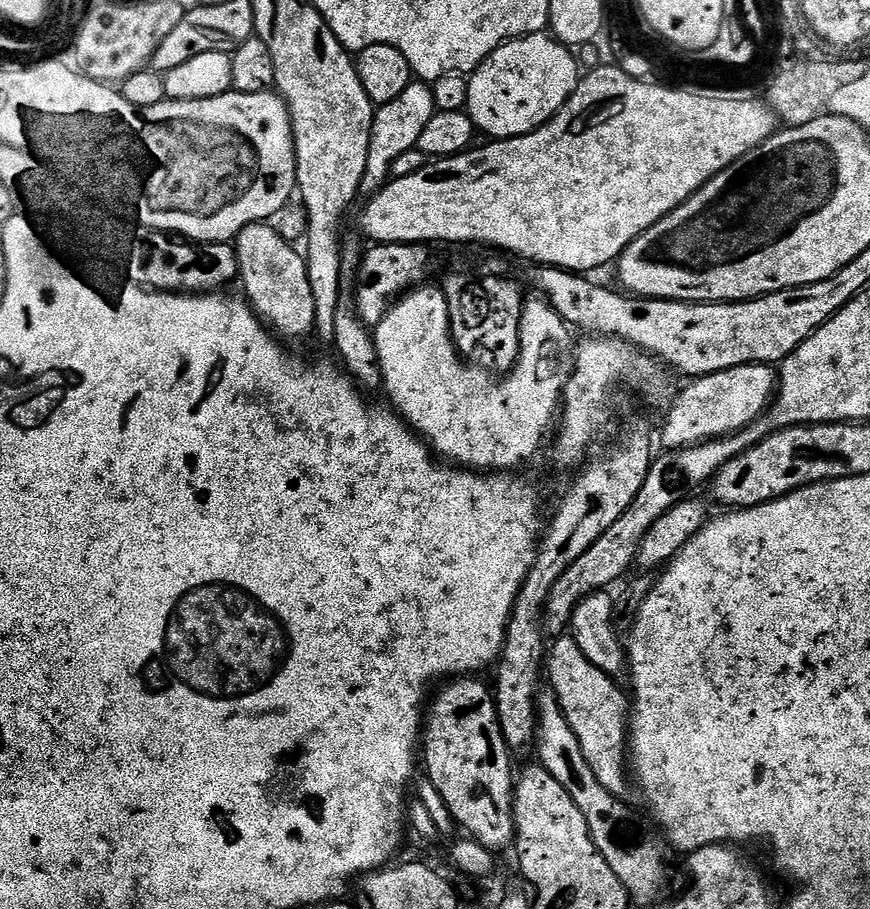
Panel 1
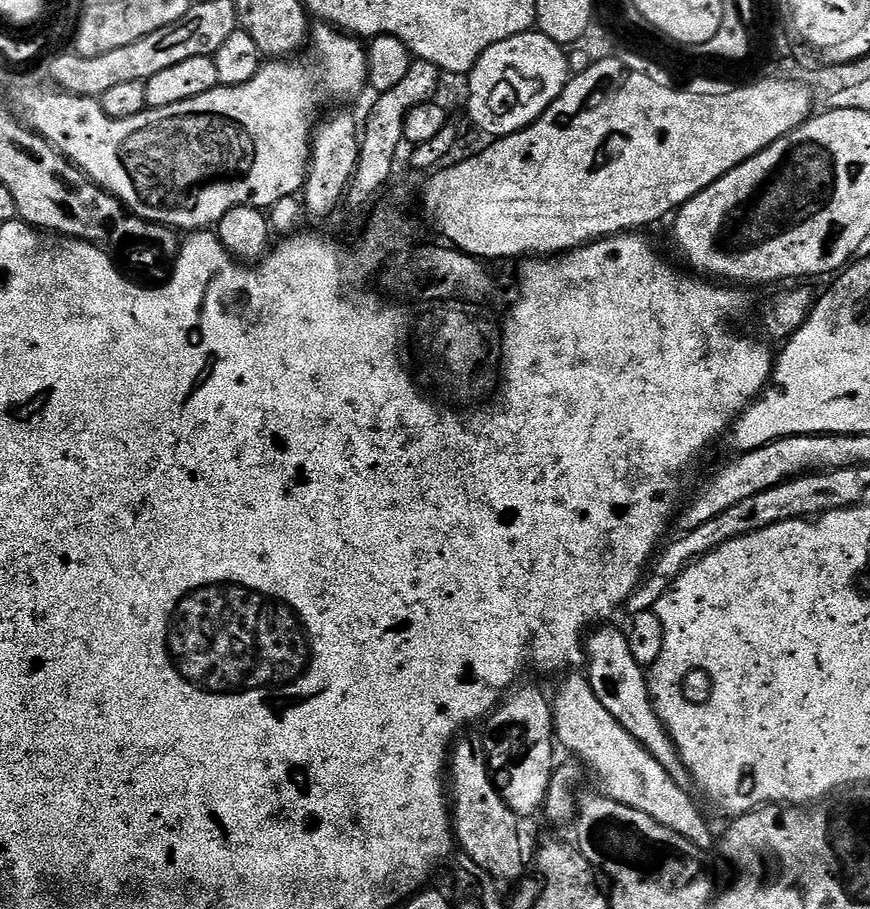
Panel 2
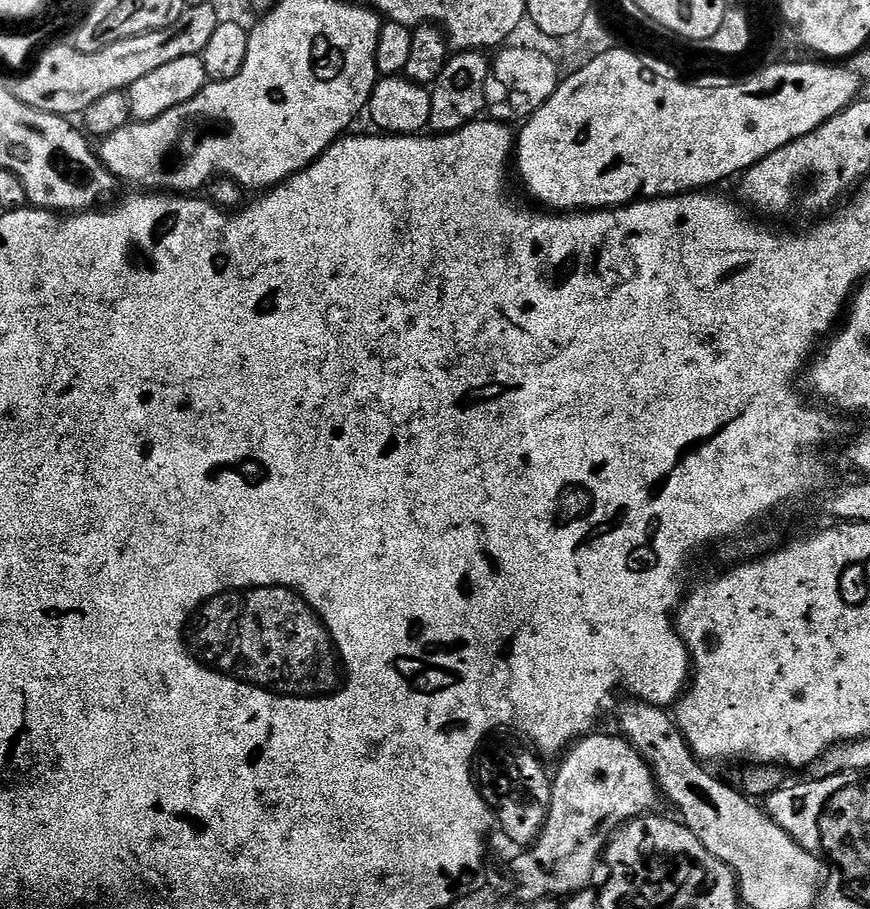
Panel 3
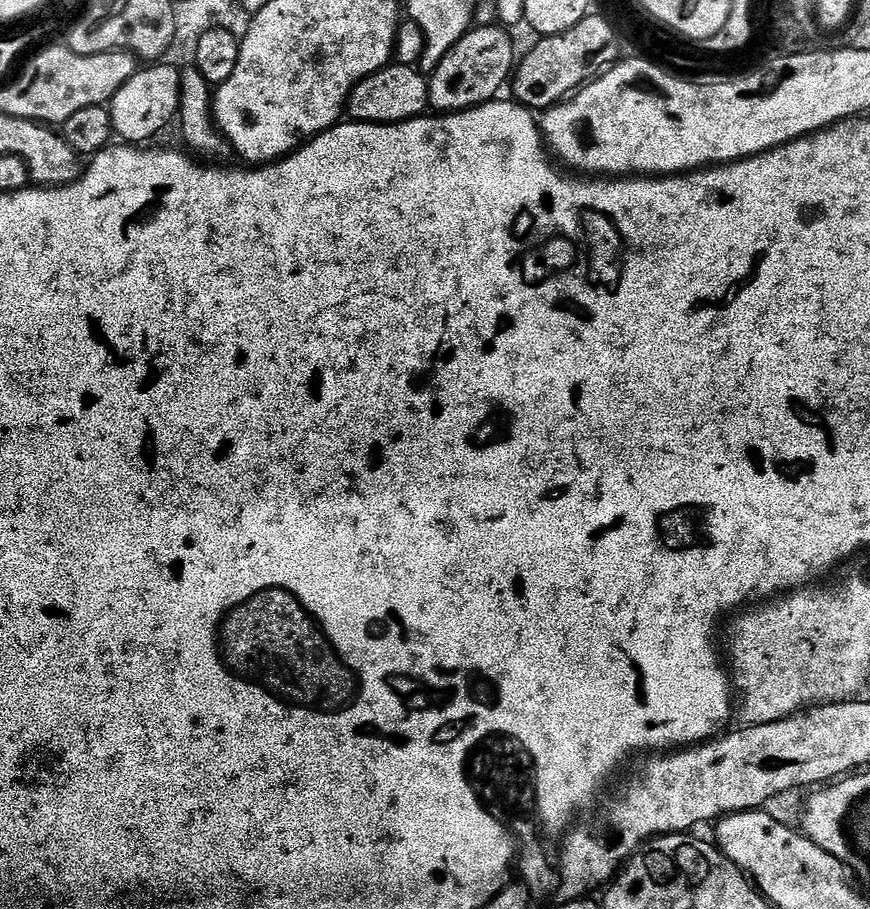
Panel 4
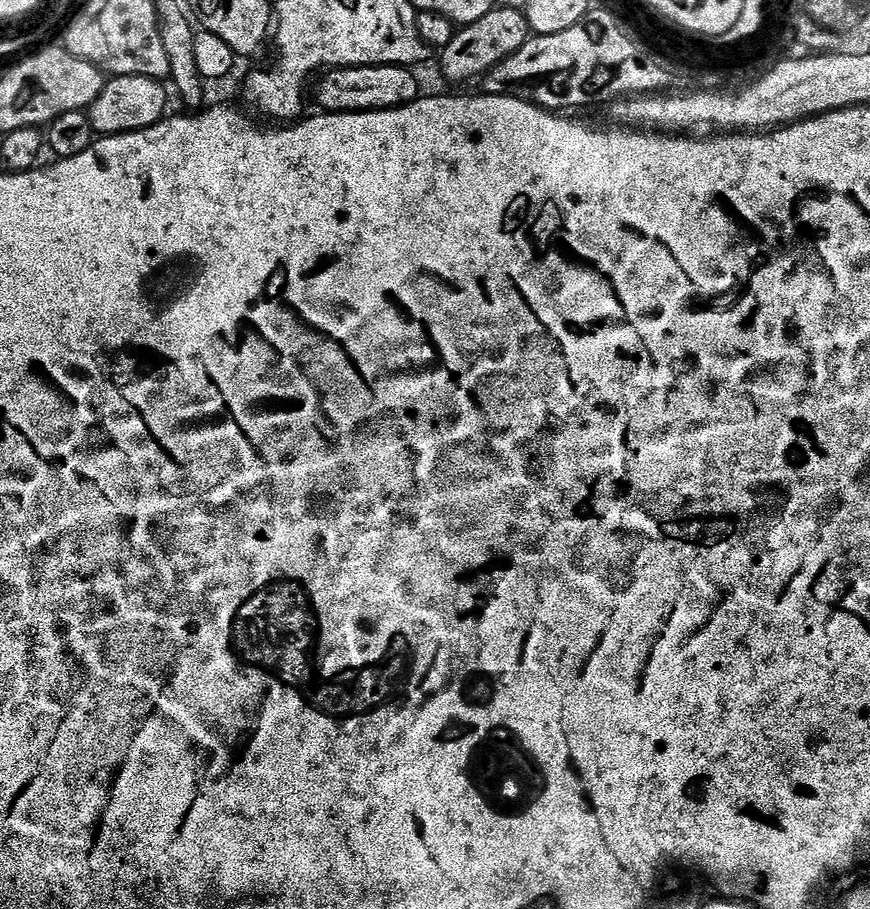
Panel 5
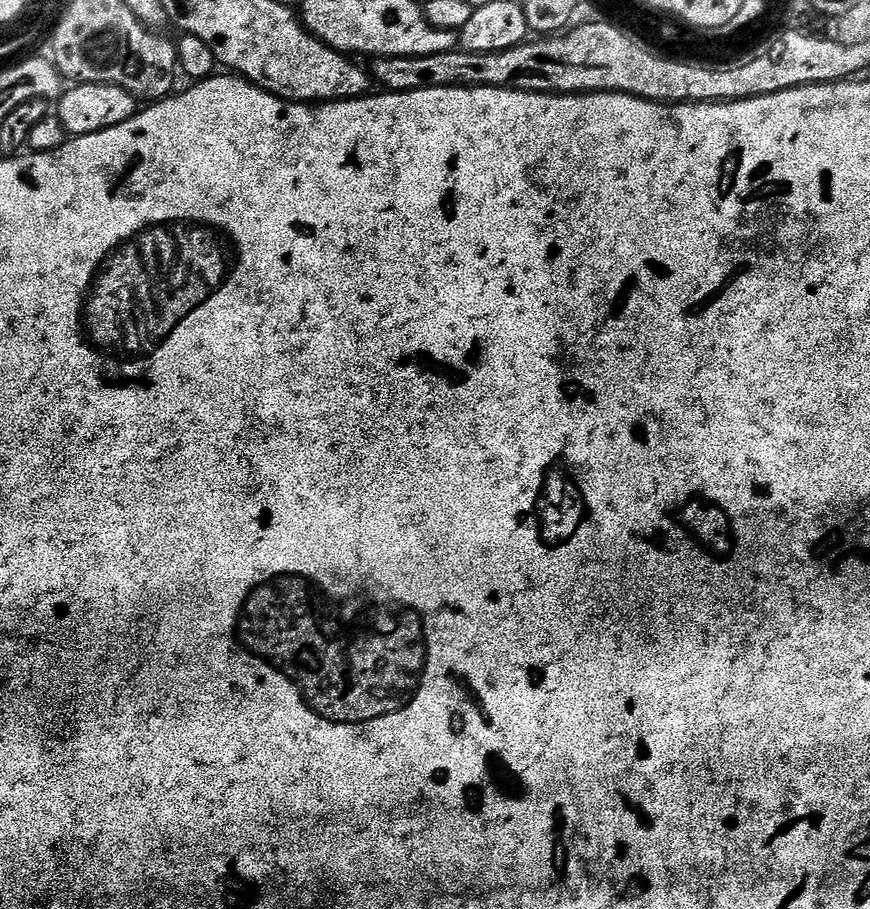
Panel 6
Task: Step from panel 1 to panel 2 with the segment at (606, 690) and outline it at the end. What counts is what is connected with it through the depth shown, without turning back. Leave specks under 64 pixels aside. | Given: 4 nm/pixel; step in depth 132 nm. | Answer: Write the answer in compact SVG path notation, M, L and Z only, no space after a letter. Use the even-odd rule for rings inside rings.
M585 675L568 677L559 690L553 705L553 731L557 743L587 764L600 776L605 793L622 805L640 810L660 825L674 830L698 846L702 852L716 844L705 818L686 791L648 750L598 700Z

